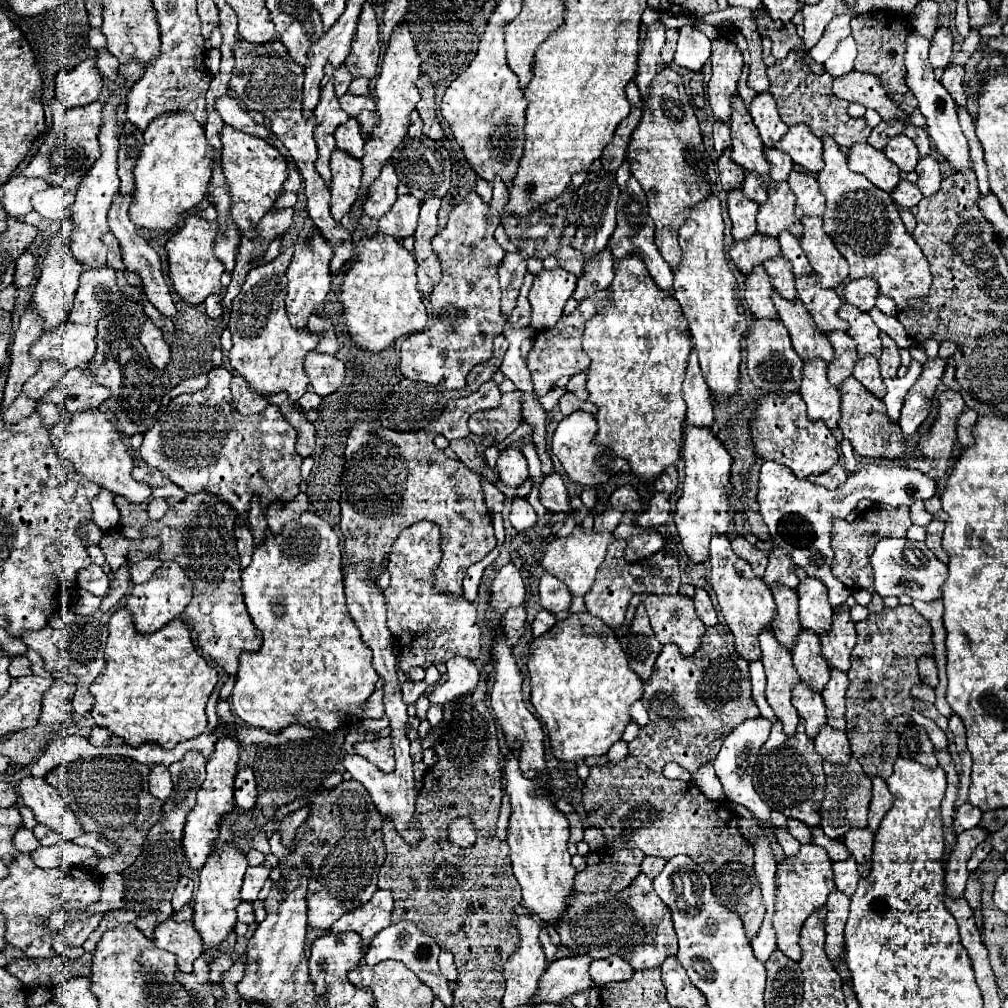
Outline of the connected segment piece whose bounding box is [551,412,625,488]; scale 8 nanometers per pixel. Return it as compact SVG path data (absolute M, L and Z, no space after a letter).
M573 412L571 416L565 416L557 428L555 428L555 434L553 434L553 440L551 440L551 452L559 458L565 474L577 482L577 484L583 484L587 488L593 488L595 484L601 484L601 482L607 482L613 474L617 474L621 470L621 466L625 464L623 458L615 456L611 452L609 456L609 450L601 444L595 444L593 438L597 434L597 422L591 414L587 412Z

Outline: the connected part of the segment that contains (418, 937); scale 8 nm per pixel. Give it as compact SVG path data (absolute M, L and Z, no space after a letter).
M399 920L399 922L393 922L391 926L383 928L375 938L373 938L373 944L369 946L369 952L365 956L365 962L369 966L373 964L379 964L383 960L401 960L411 972L417 974L417 978L421 978L429 988L433 986L433 992L435 996L439 996L439 1000L445 1004L445 1006L451 1006L453 1004L453 994L449 990L449 984L447 980L443 978L443 974L439 972L439 964L437 964L437 958L441 954L441 948L433 942L431 936L427 936L423 930L419 930L413 922L409 920Z

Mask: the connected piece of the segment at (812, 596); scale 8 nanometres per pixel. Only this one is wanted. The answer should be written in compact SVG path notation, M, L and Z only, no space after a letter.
M805 578L799 588L799 620L805 630L813 630L817 636L823 636L831 630L833 608L827 600L827 588L817 578Z

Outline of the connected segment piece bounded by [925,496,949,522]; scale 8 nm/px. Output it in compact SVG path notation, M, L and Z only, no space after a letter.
M933 496L933 498L929 498L929 500L925 500L925 508L929 510L929 514L933 514L937 520L941 520L941 522L947 522L947 512L943 512L941 510L941 504L939 504L939 498L937 496Z

